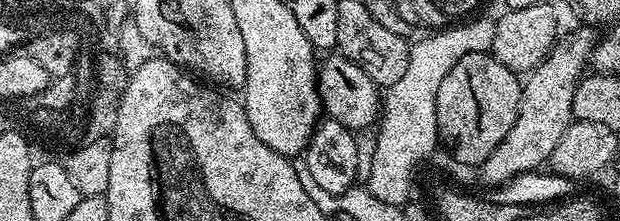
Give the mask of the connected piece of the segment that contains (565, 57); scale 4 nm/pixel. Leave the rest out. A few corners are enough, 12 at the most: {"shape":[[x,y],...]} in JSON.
{"shape":[[596,28],[558,36],[524,78],[515,127],[479,166],[540,170],[574,121]]}

